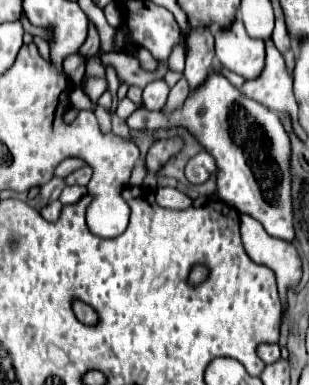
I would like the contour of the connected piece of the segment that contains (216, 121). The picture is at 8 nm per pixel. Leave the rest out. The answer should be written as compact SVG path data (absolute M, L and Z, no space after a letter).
M211 72L207 82L197 88L171 116L161 112L137 110L127 120L129 128L173 128L183 126L193 132L203 148L217 160L217 196L239 212L253 214L263 228L283 240L293 240L293 208L289 202L289 138L281 130L275 112L259 102L245 98L231 82Z

